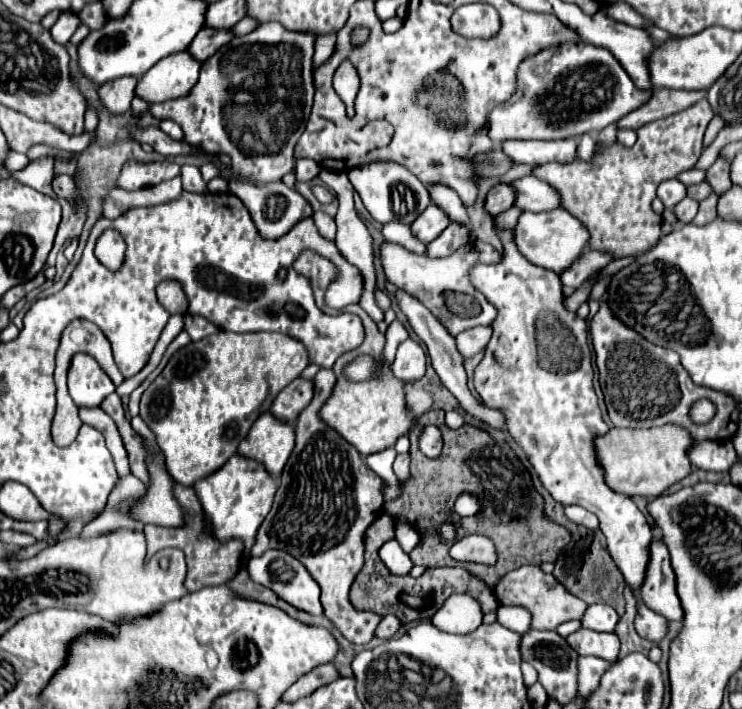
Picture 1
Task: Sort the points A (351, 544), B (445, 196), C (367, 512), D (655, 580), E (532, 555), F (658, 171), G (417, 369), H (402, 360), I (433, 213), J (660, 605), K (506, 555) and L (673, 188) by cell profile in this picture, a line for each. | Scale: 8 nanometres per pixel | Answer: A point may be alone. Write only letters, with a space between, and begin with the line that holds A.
A C
B
D J
E K
F
G H
I
L

